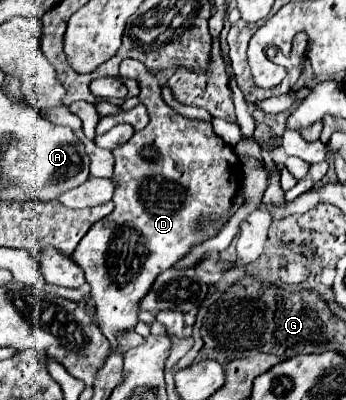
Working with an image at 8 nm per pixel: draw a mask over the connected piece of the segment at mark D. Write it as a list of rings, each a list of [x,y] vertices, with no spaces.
[[[124,59],[119,73],[138,81],[138,99],[146,105],[150,123],[144,131],[134,133],[126,145],[114,149],[114,213],[90,227],[70,255],[82,267],[88,285],[98,285],[98,293],[90,295],[96,305],[96,323],[110,341],[112,353],[118,349],[116,337],[138,323],[140,299],[150,291],[156,277],[174,267],[194,243],[218,233],[220,225],[196,229],[196,219],[228,211],[240,181],[234,149],[212,131],[210,121],[188,119],[168,107],[162,101],[158,77],[146,71],[142,63]]]

